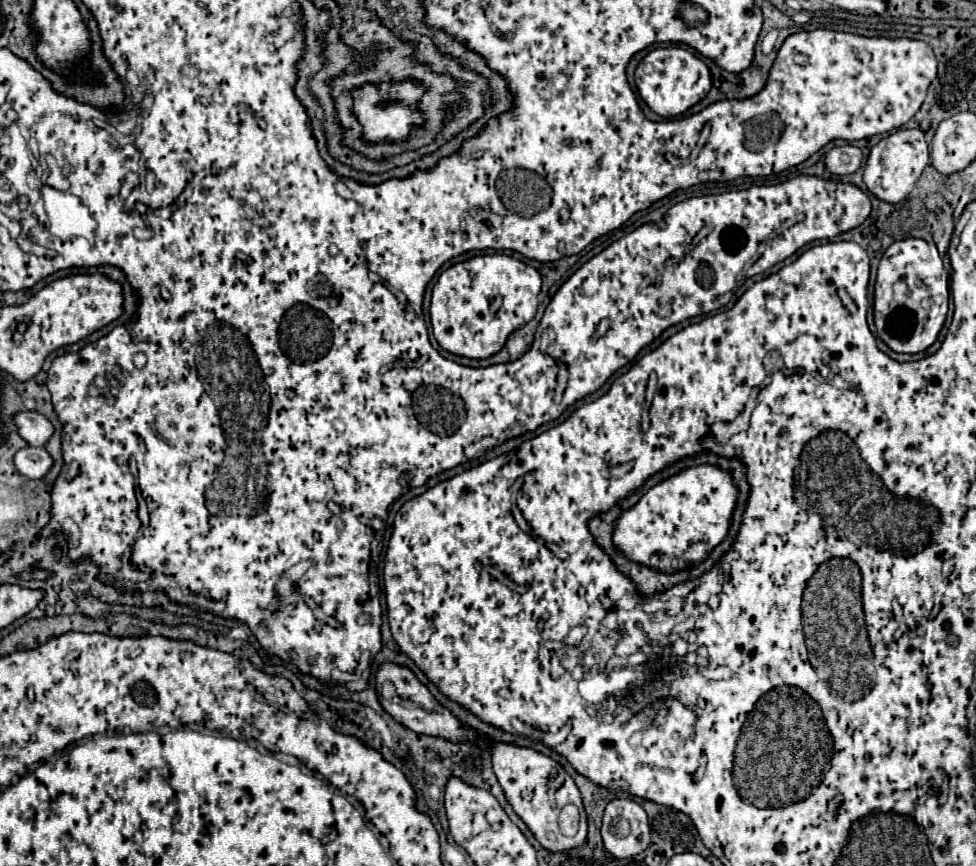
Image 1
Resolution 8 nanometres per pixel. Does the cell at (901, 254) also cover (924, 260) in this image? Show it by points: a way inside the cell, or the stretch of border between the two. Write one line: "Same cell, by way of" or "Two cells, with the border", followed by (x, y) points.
Same cell, by way of (913, 257)

